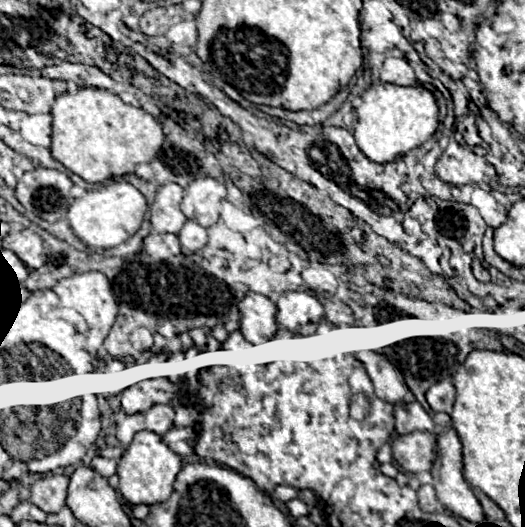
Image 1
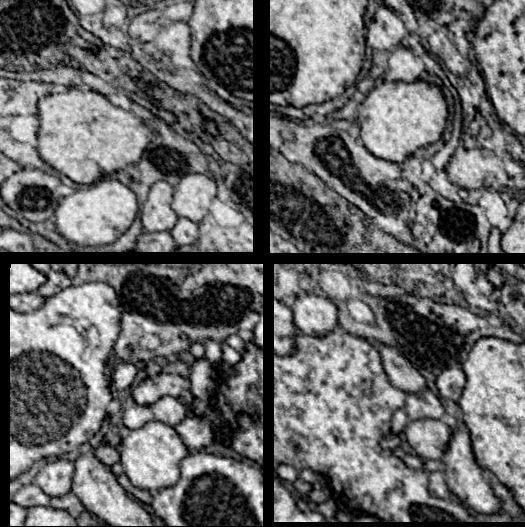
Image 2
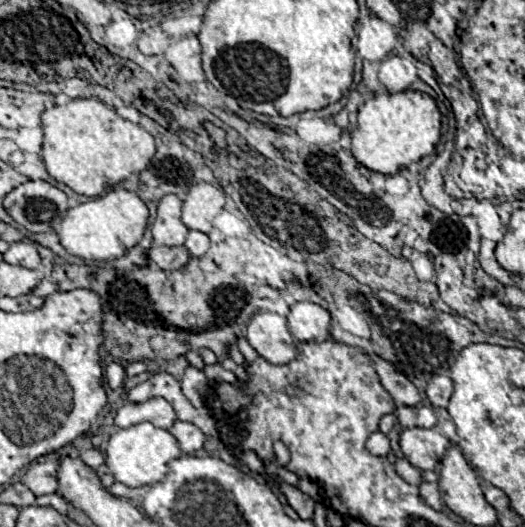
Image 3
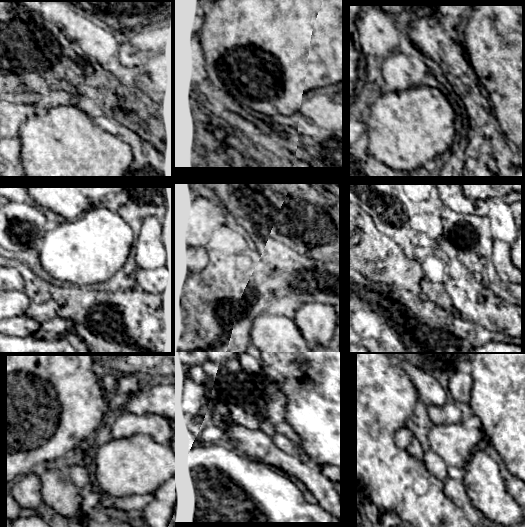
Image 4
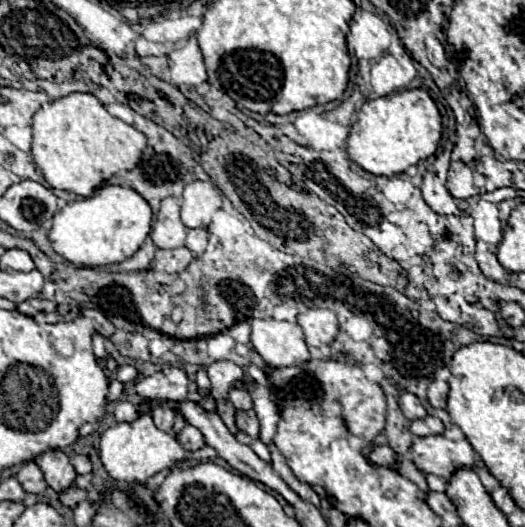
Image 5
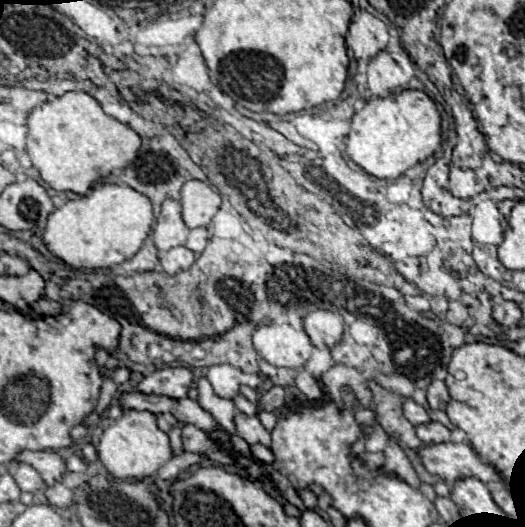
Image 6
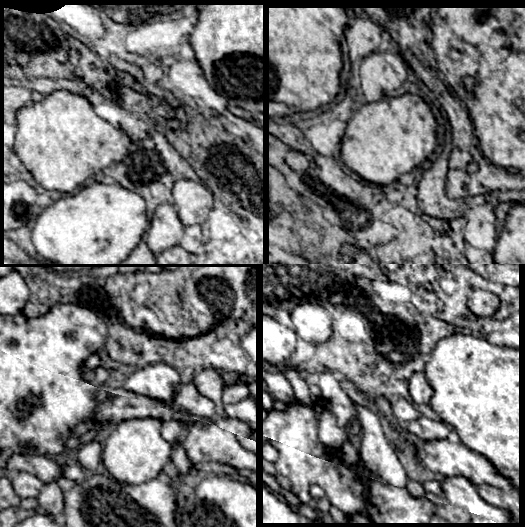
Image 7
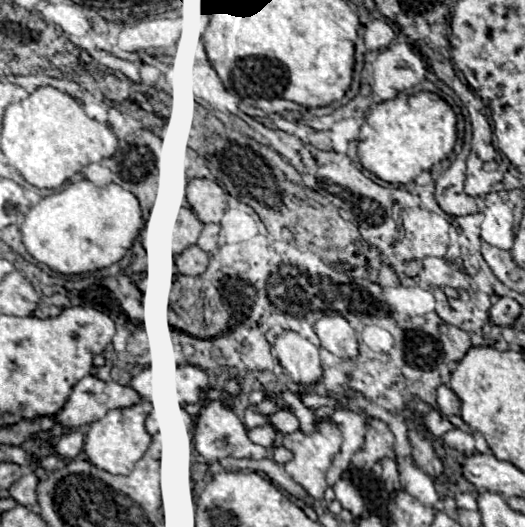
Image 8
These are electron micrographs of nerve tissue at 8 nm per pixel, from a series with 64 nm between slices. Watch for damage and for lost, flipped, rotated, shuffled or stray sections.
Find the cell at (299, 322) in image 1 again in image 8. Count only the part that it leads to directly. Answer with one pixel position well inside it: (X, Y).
(338, 337)

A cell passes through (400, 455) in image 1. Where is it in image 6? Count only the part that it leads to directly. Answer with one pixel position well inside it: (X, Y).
(450, 461)

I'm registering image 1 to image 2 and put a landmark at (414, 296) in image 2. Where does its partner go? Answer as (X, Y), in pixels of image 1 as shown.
(402, 295)

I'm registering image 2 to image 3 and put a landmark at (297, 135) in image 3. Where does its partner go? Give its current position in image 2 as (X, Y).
(304, 124)

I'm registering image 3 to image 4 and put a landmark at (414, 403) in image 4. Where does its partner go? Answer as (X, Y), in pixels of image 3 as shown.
(390, 410)

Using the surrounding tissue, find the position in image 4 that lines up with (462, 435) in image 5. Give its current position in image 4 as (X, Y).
(483, 428)

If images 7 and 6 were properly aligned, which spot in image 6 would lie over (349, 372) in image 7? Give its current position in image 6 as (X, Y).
(365, 381)

